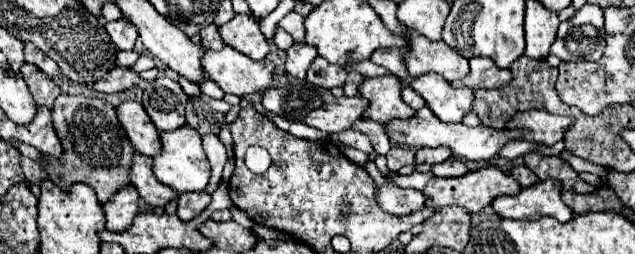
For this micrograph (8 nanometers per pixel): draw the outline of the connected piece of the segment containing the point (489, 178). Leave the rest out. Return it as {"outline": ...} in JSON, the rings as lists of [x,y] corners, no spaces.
{"outline":[[[484,167],[478,171],[468,171],[464,177],[452,177],[452,179],[432,177],[422,193],[426,195],[426,207],[440,209],[446,205],[460,205],[460,207],[468,209],[470,213],[474,213],[474,211],[482,211],[484,207],[492,205],[492,199],[496,199],[500,195],[516,195],[520,191],[522,191],[522,187],[516,183],[516,179],[512,179],[512,175],[508,175],[496,167]]]}

